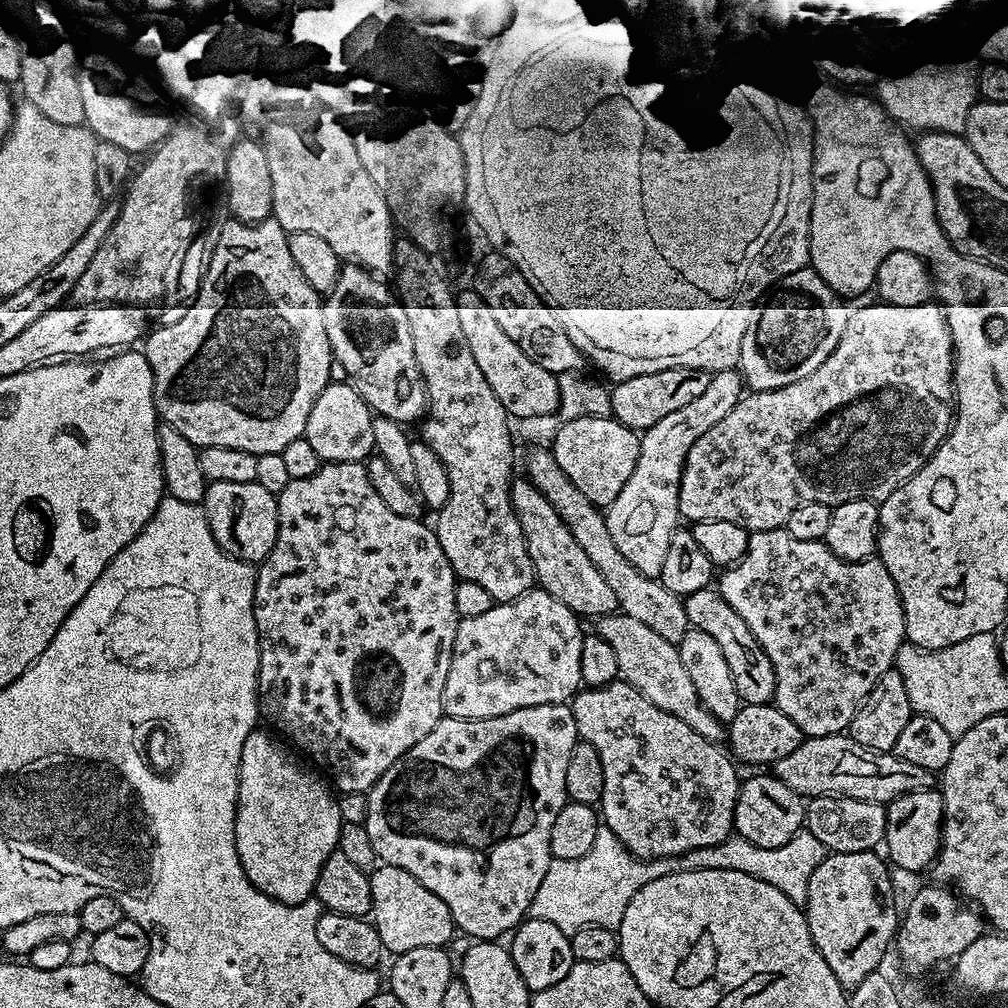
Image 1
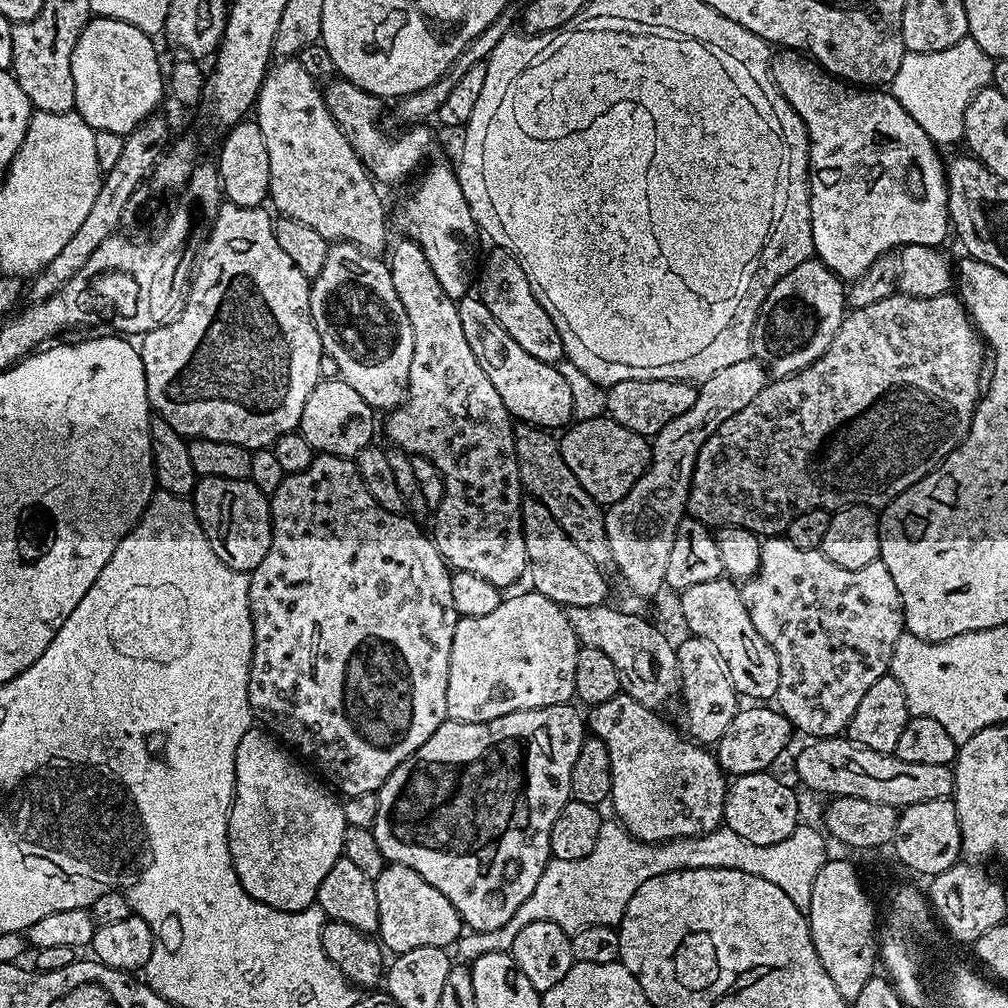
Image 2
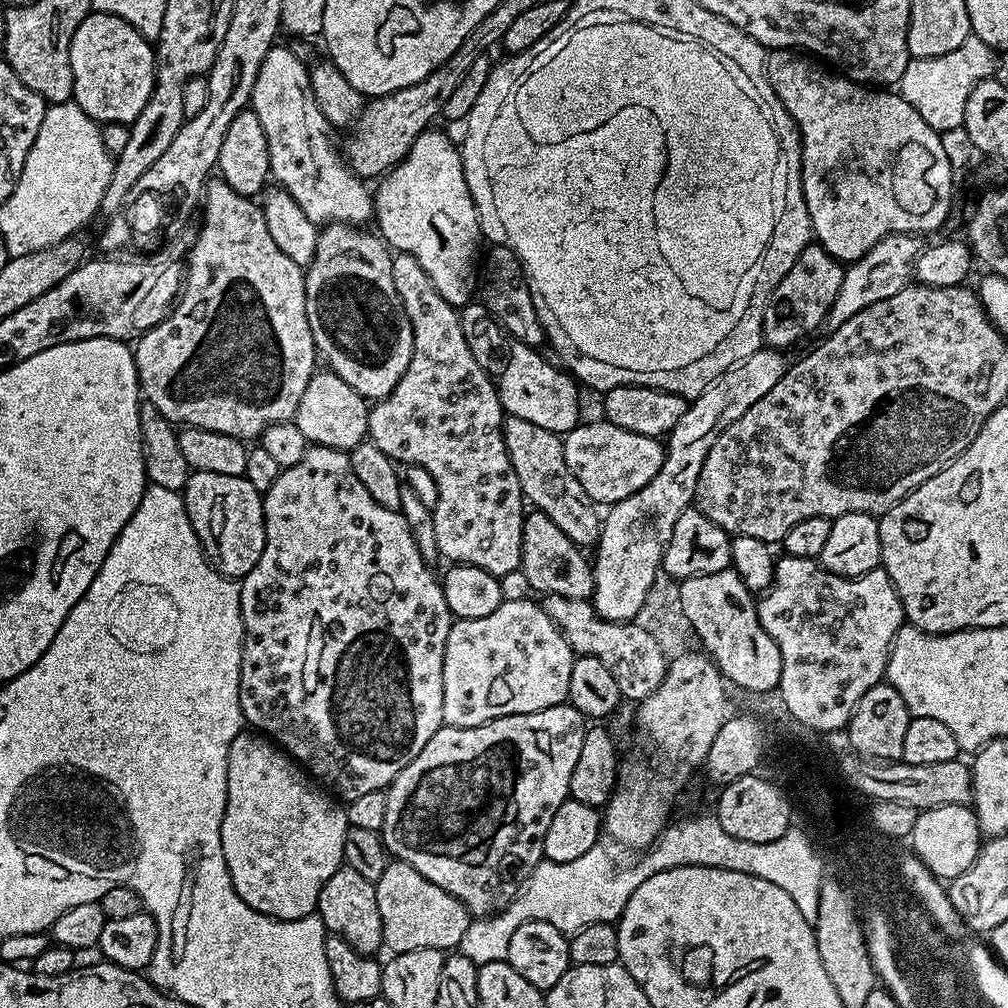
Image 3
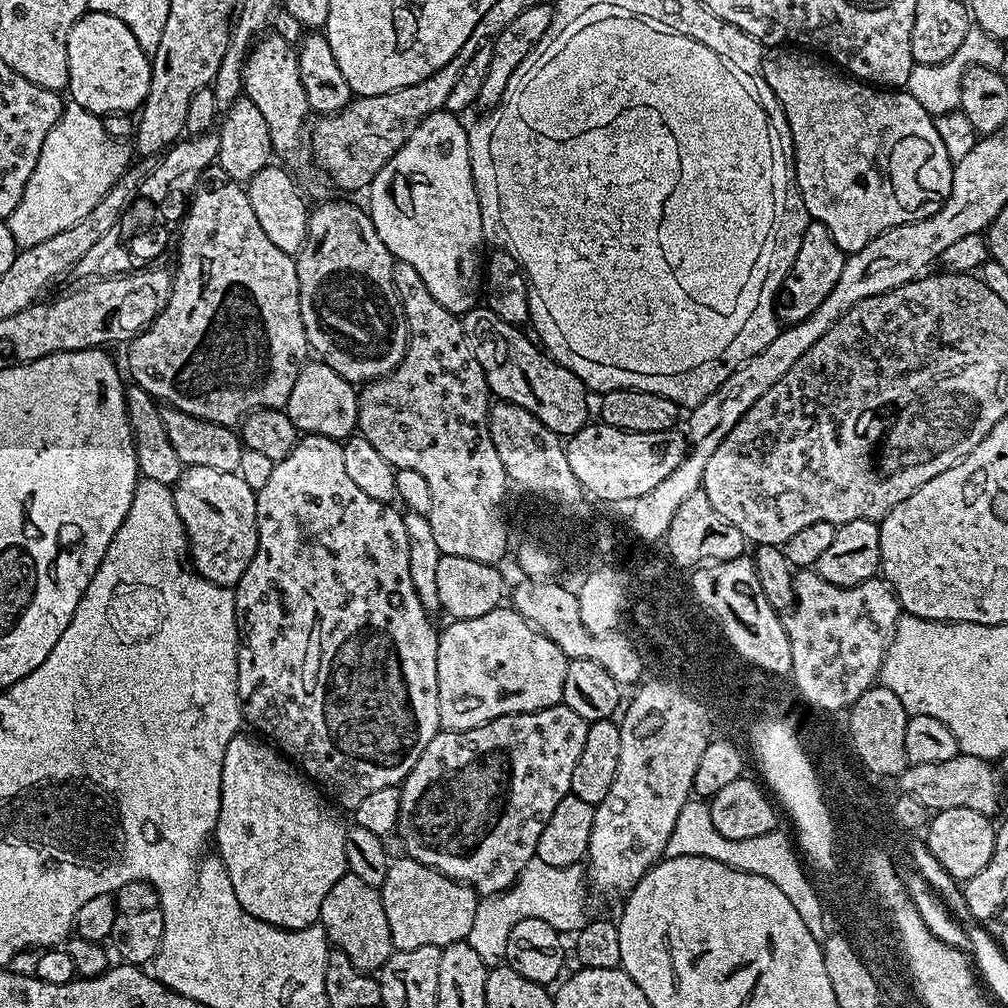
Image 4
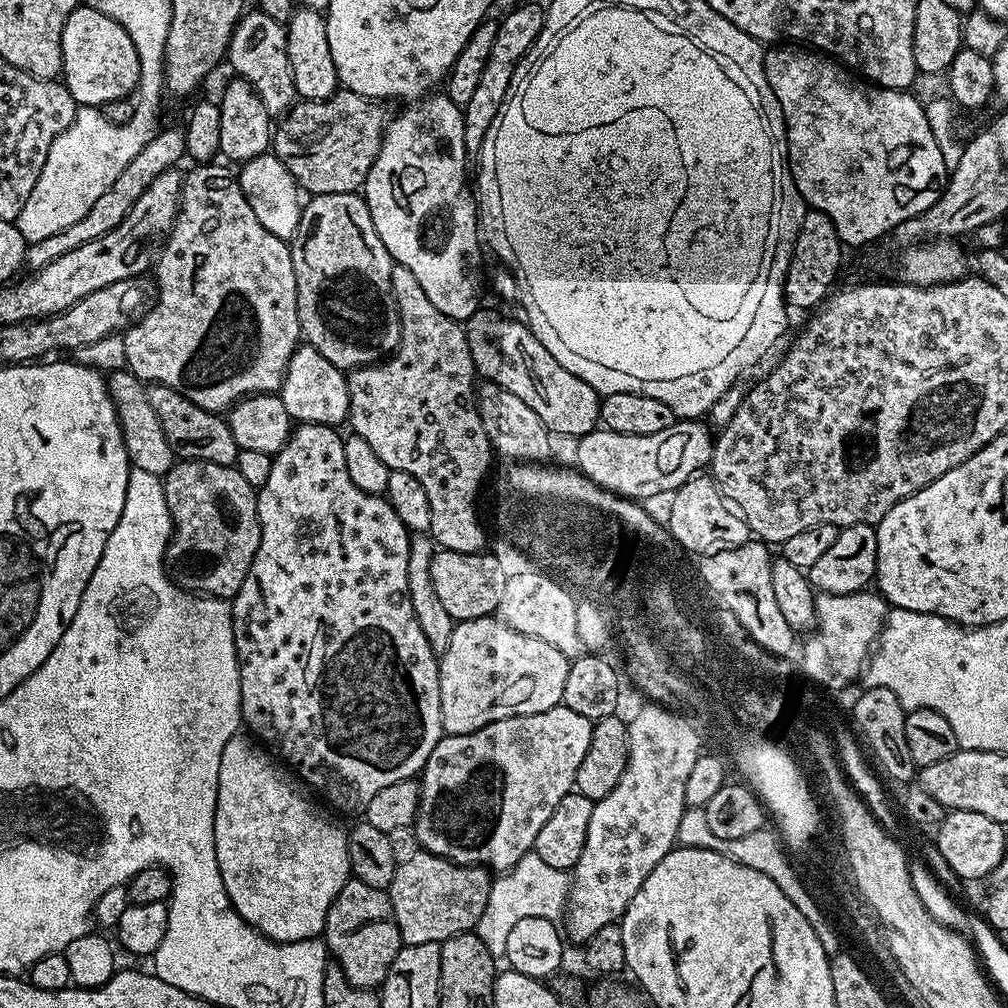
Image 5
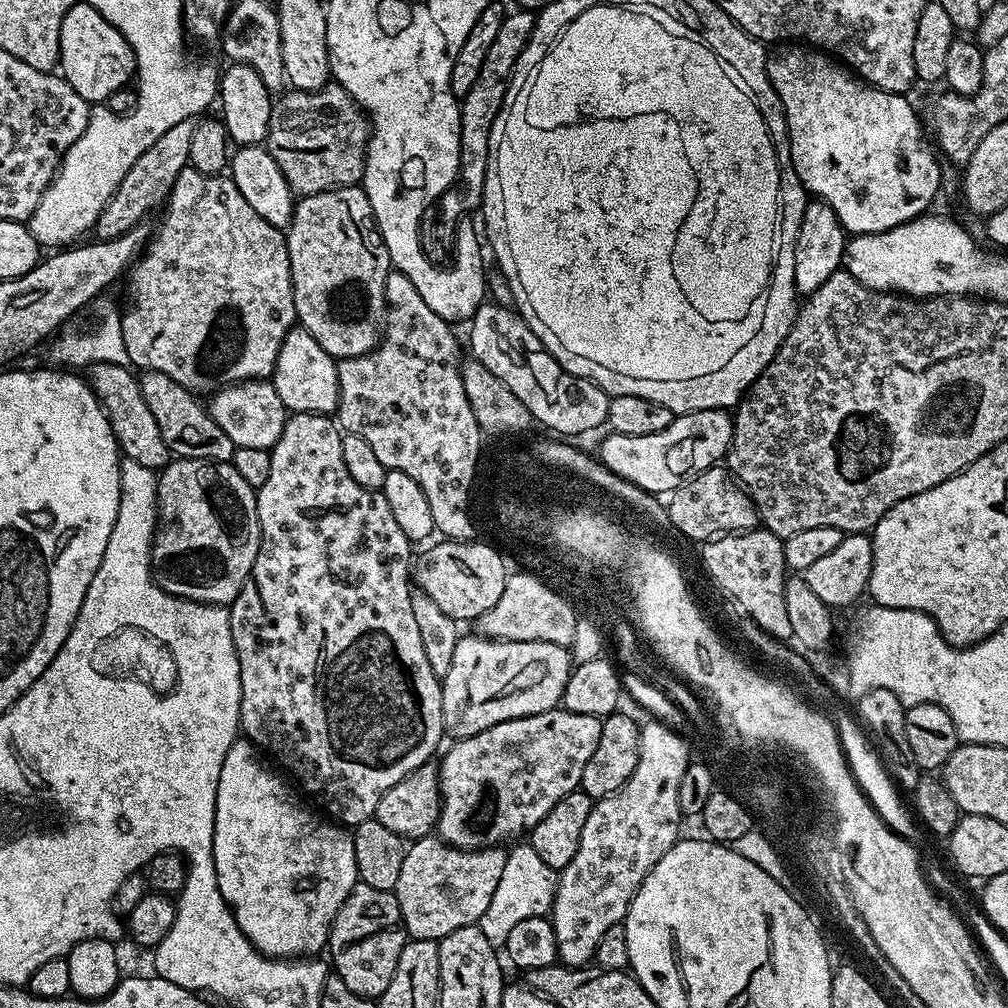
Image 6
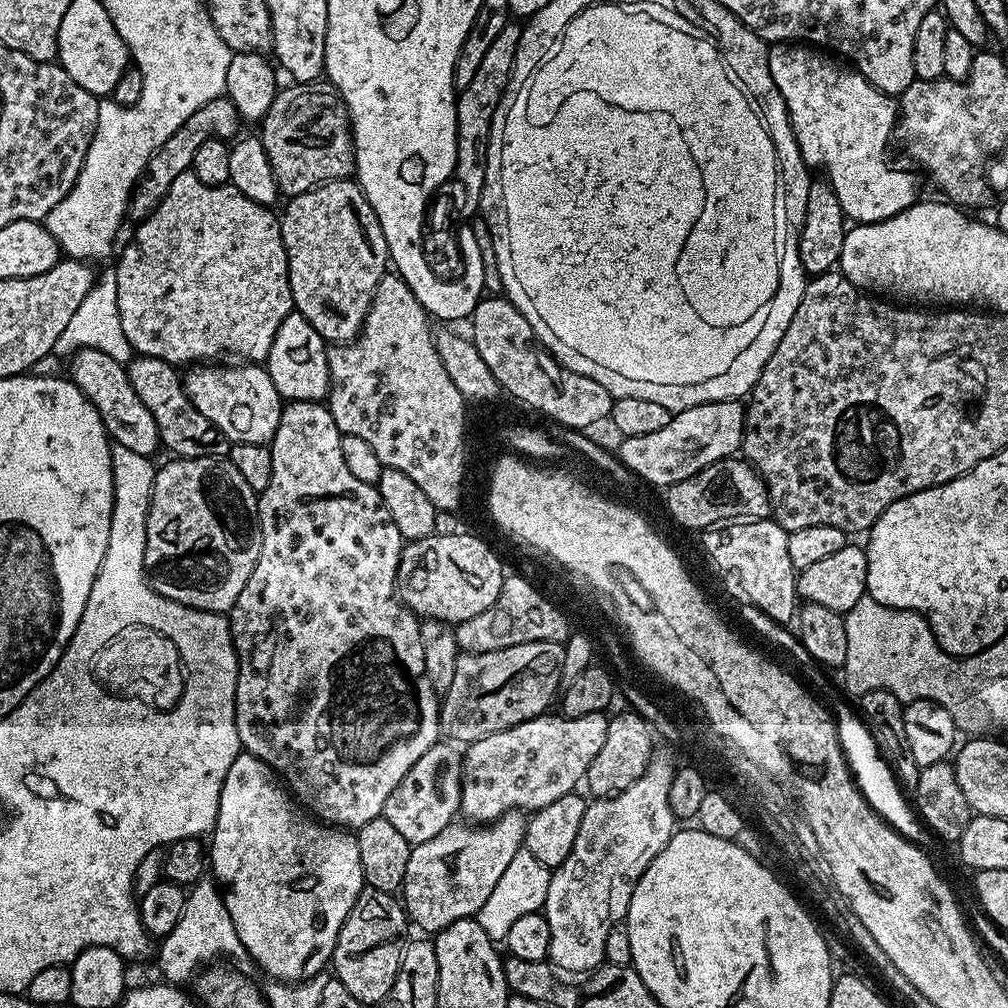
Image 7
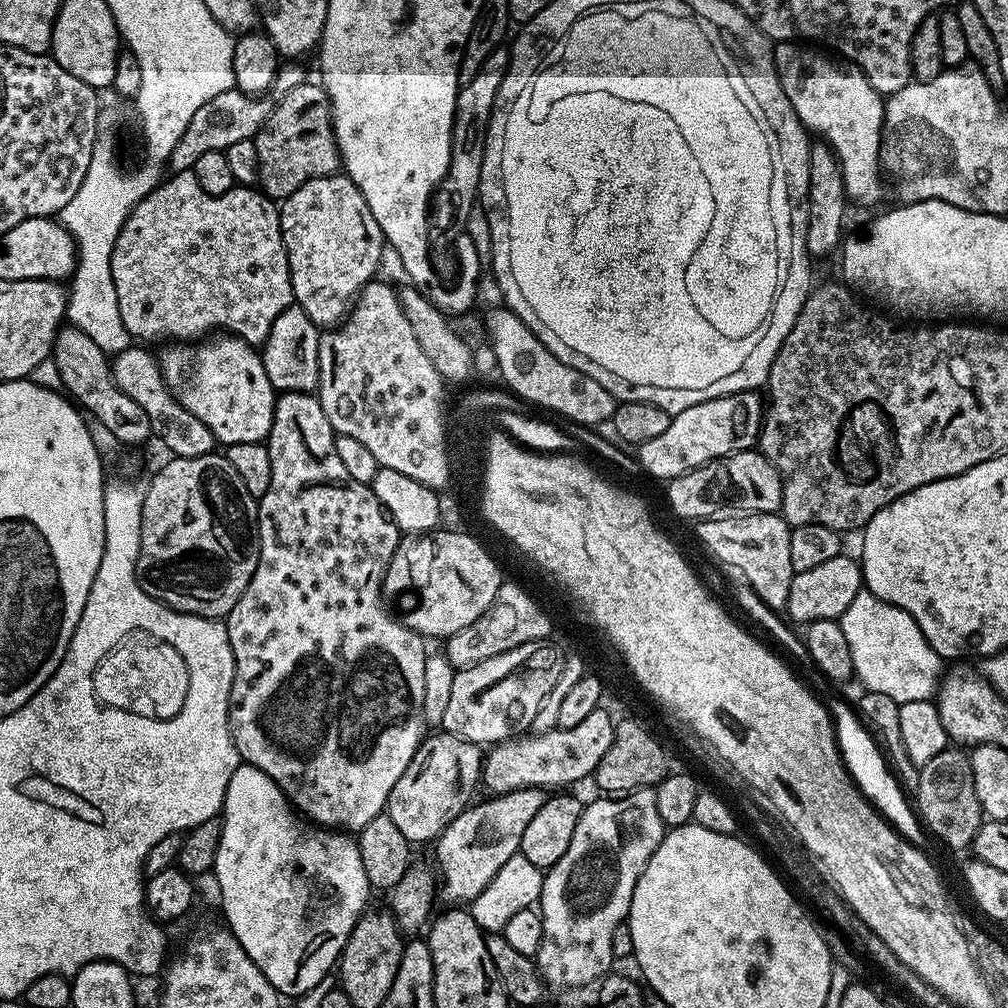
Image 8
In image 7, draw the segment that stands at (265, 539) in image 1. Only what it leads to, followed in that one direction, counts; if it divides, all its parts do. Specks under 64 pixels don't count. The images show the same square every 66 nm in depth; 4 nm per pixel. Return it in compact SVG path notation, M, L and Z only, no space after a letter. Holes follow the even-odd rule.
M203 456L202 458L172 458L169 464L160 464L156 469L152 497L148 507L146 518L146 550L144 551L144 575L153 590L170 598L179 604L185 604L191 608L197 608L203 612L219 612L221 614L231 613L232 607L238 602L238 594L248 585L250 574L258 562L260 553L260 515L256 509L258 494L246 486L242 474L234 470L234 466L228 459L219 456Z

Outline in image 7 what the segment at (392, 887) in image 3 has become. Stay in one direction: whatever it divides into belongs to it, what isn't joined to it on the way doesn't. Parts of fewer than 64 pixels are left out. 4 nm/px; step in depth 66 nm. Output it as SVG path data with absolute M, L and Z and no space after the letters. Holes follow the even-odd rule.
M520 810L502 814L491 824L473 826L468 822L453 822L446 830L442 830L442 834L434 834L430 842L412 845L410 862L406 862L406 878L402 885L402 903L409 921L424 931L421 933L435 934L450 926L450 922L475 917L476 912L482 910L486 898L490 898L498 878L502 878L510 858L514 858L514 854L518 854L518 850L524 847L525 823L525 813Z

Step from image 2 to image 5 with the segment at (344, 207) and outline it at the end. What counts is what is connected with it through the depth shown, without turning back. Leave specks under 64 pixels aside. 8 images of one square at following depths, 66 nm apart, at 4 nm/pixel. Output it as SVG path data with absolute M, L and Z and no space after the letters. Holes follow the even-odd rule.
M259 10L245 11L236 23L236 29L228 43L226 64L233 68L235 75L247 82L262 98L268 115L273 118L283 117L284 113L297 103L298 97L294 86L294 74L290 70L288 53L288 30Z

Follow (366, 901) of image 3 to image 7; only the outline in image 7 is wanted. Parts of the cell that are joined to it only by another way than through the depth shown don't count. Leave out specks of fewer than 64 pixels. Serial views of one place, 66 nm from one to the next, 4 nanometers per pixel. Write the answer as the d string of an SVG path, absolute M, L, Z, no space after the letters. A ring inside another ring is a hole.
M364 887L346 922L342 922L342 930L338 930L338 942L330 961L335 980L342 982L342 986L365 1006L383 1005L390 994L390 986L394 986L394 978L398 978L398 966L402 966L407 928L410 928L408 914L393 893Z

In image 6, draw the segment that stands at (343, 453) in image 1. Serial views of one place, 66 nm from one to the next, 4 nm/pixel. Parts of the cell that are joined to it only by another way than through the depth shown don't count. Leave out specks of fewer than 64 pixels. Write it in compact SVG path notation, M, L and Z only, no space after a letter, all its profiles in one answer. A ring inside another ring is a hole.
M293 326L282 342L282 350L278 350L276 370L270 377L270 382L278 390L278 398L282 398L285 409L289 413L305 412L326 416L335 413L340 404L338 390L337 361L305 328Z

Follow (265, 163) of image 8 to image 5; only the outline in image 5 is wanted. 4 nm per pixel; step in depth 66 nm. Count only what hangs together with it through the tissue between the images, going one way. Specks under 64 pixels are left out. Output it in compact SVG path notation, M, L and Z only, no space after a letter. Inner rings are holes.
M345 87L325 100L300 100L275 125L271 151L305 193L321 196L360 192L384 141L388 125L384 108L381 101L369 100Z

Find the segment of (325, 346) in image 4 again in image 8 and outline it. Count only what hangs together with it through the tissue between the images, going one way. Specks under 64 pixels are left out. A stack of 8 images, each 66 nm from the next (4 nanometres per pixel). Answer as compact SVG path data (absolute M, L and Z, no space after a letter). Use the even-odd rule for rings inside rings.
M333 174L330 176L318 176L313 180L307 180L302 186L298 186L298 190L294 190L294 194L290 194L279 205L280 210L280 229L282 230L282 238L284 245L288 251L288 265L290 266L290 274L292 275L292 298L293 301L307 314L307 316L315 322L321 329L327 330L343 321L348 315L355 299L359 296L362 289L374 279L377 275L376 267L380 264L380 259L386 253L386 241L382 230L378 226L378 222L374 218L374 214L370 214L370 206L366 206L366 198L362 198L362 194L358 190L358 186L347 176L347 174Z

